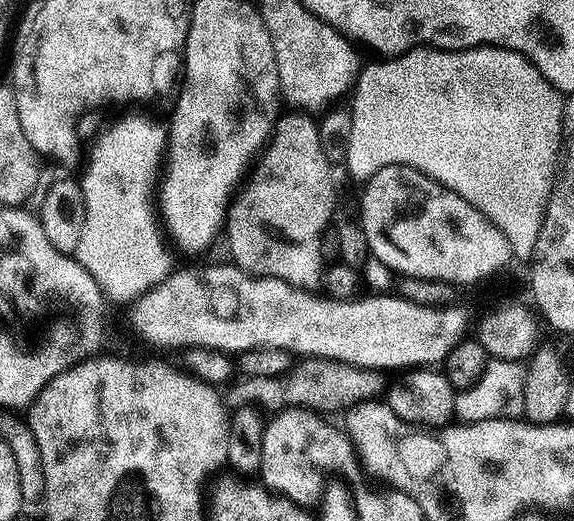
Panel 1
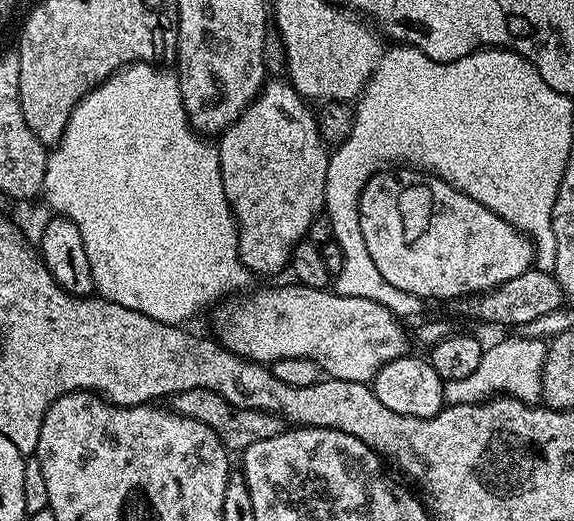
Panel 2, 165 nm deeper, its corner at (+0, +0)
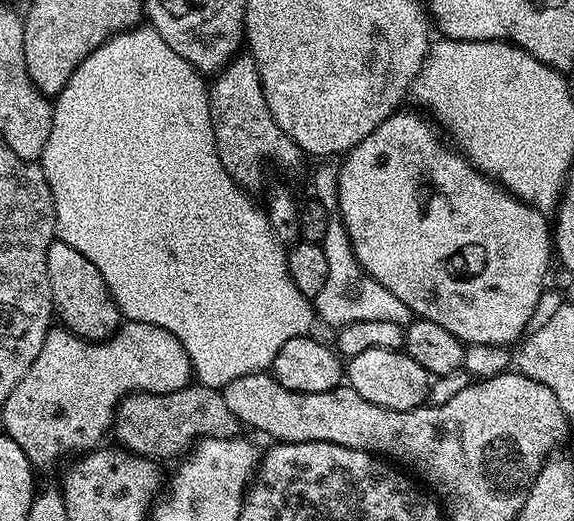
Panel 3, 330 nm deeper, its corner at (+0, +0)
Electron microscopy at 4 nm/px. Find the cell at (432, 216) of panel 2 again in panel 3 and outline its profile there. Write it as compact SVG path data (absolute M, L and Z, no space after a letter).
M404 111L393 112L374 131L366 134L366 138L358 142L358 146L354 146L346 153L343 157L344 165L341 163L338 168L336 175L336 193L340 207L338 215L352 243L356 261L364 267L368 275L373 276L382 286L386 286L386 290L390 290L394 298L401 300L412 311L413 317L434 322L442 326L442 330L450 330L450 334L457 336L465 346L471 344L511 346L512 343L515 345L533 323L532 315L535 314L536 307L540 304L540 295L544 292L548 263L554 260L554 236L550 231L549 217L547 220L544 217L547 215L541 209L525 204L517 196L500 187L496 181L479 172L455 147L446 143L437 125L427 115L419 111L416 111L417 113Z

